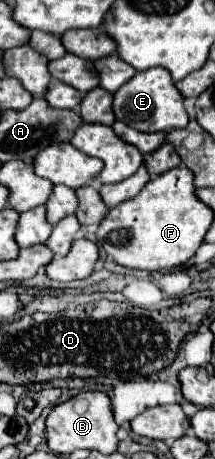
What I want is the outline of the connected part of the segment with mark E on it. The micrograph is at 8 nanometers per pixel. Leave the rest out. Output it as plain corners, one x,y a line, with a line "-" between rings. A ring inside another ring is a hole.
163,67
139,71
133,79
121,85
113,95
113,113
119,121
127,123
131,129
143,133
187,127
189,123
189,115
183,107
183,95
177,91
173,79
169,79
169,71
165,71

